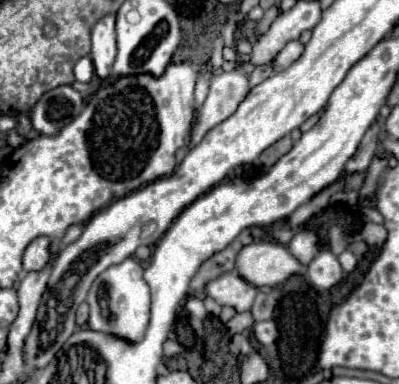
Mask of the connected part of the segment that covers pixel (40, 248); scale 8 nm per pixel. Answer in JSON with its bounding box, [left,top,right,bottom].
[23,237,51,271]

